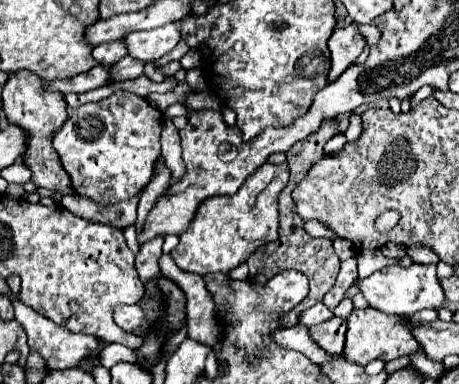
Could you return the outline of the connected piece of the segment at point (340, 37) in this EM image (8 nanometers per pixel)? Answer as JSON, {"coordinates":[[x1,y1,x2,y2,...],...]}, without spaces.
{"coordinates":[[352,23,344,29,336,29,332,37,328,39,328,49,330,49,330,71,328,79,330,83,336,81,352,63,354,59,362,53,366,41,358,33,358,23]]}

